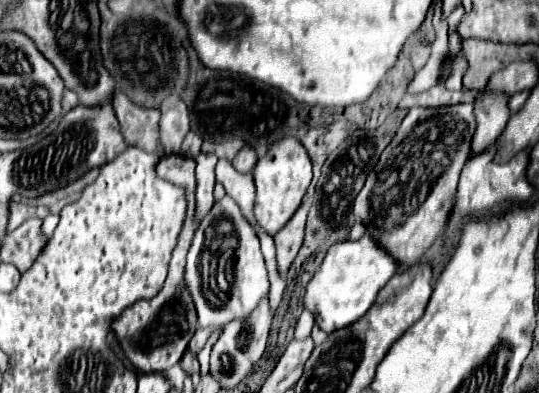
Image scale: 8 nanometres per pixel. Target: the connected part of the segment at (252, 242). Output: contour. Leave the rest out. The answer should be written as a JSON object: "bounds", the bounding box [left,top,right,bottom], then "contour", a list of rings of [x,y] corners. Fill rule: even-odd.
{"bounds":[186,195,270,331],"contour":[[[228,195],[222,197],[220,201],[214,201],[214,207],[202,219],[202,225],[196,231],[196,237],[194,237],[194,243],[192,243],[190,251],[194,251],[194,257],[190,257],[188,267],[186,267],[186,285],[190,289],[190,295],[192,295],[194,303],[196,303],[198,325],[202,325],[202,327],[210,327],[214,331],[214,329],[224,327],[232,319],[250,315],[256,309],[256,305],[260,303],[260,299],[266,295],[266,291],[270,289],[264,257],[262,257],[262,251],[260,251],[260,241],[254,233],[254,227],[246,221],[246,217],[242,215],[238,203],[234,199],[230,199]],[[214,217],[230,217],[230,223],[234,225],[234,229],[238,229],[238,261],[234,263],[234,285],[230,285],[230,301],[226,301],[226,305],[222,305],[222,309],[210,309],[210,305],[206,305],[206,297],[202,297],[202,289],[198,289],[198,253],[202,251],[202,237],[204,237],[206,229],[212,225]]]}

